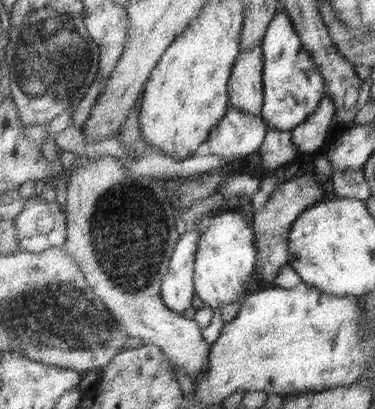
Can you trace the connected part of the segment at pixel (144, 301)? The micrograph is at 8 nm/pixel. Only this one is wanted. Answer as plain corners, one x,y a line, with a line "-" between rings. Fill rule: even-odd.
77,154
77,162
68,175
66,197
67,243
63,250
71,254
86,275
86,281
93,291
103,300
103,304
115,320
123,326
129,337
140,337
145,343
160,347
171,361
193,381
209,374
209,355
211,344
203,339
203,328
194,319
188,320
183,313
175,312
167,306
162,296
162,283
170,270
170,261
182,236
177,231
178,208
171,204
167,192
168,182
139,175
135,177
128,164
111,155
95,158

